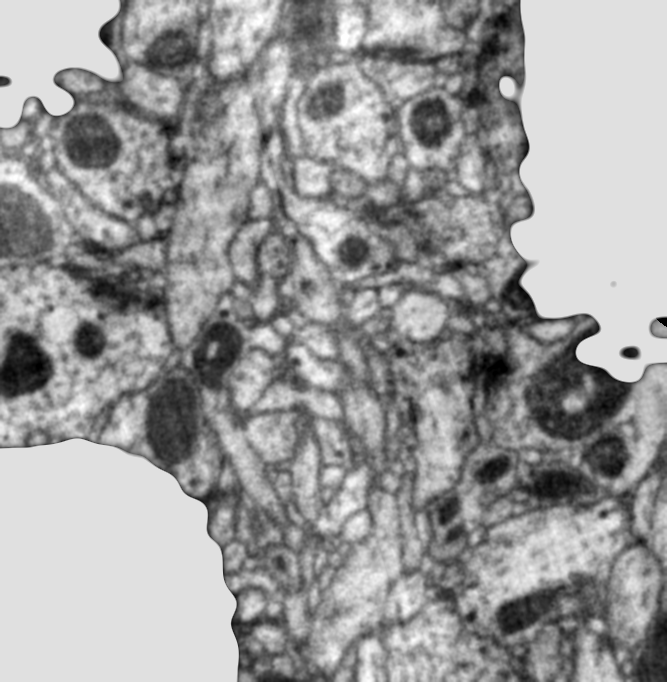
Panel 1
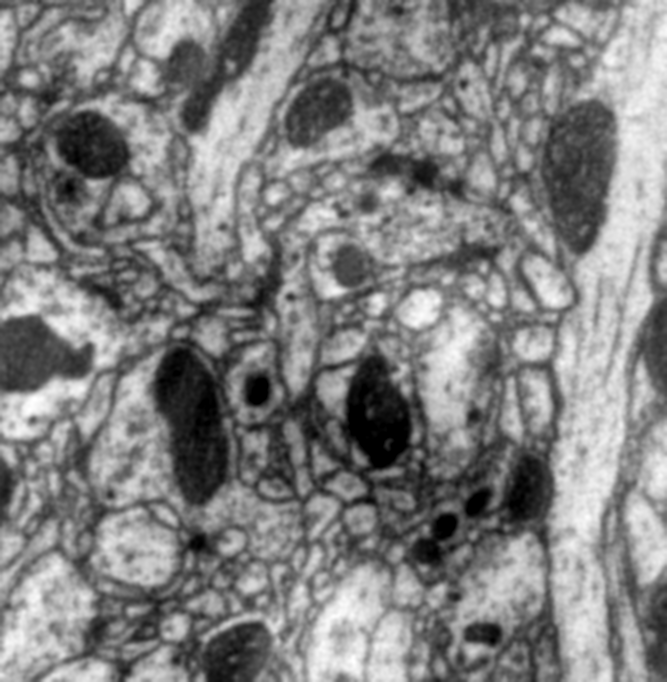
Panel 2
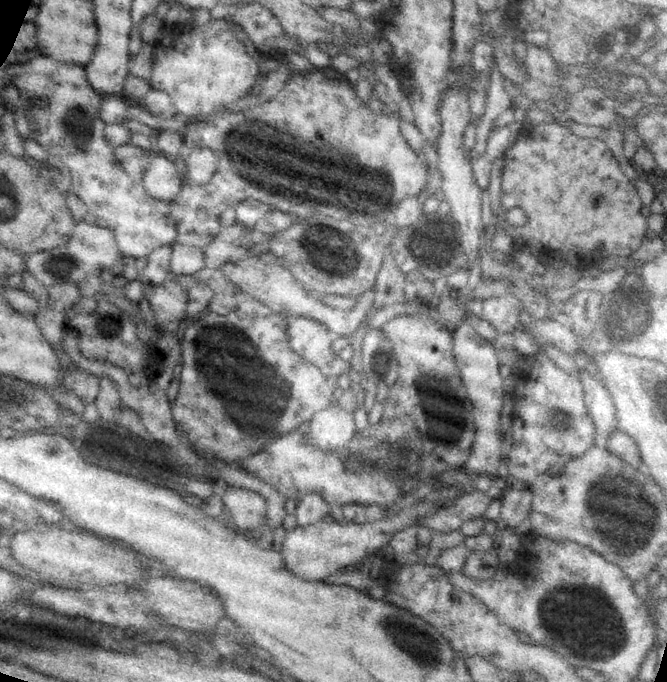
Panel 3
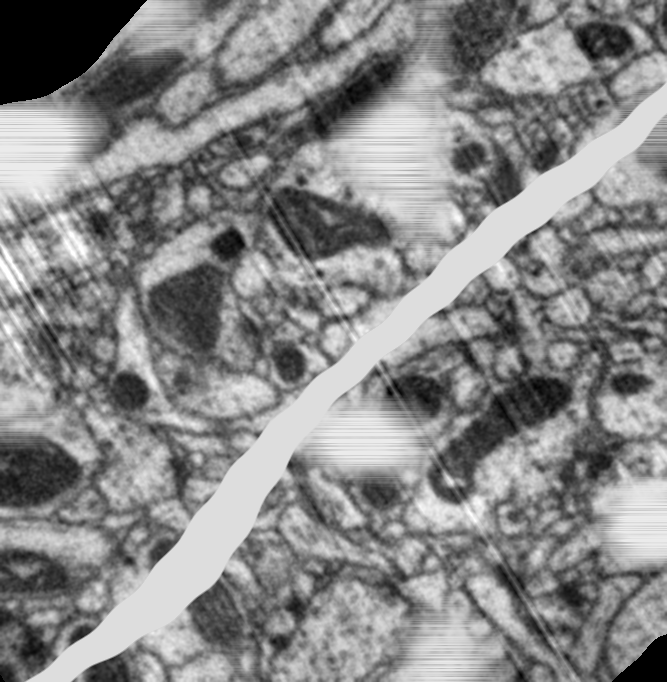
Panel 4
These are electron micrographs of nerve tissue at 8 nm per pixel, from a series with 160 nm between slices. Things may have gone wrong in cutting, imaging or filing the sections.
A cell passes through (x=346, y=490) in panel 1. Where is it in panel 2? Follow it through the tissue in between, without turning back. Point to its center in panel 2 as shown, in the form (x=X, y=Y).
(x=321, y=509)

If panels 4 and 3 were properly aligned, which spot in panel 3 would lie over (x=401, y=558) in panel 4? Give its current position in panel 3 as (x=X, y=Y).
(x=469, y=179)

